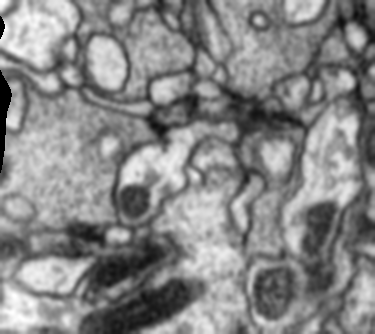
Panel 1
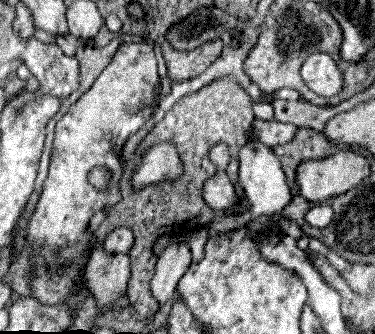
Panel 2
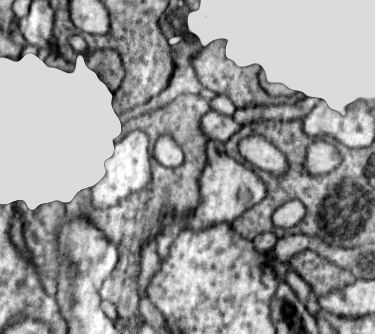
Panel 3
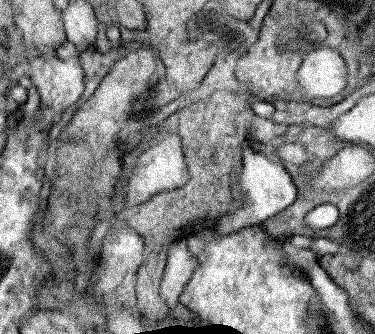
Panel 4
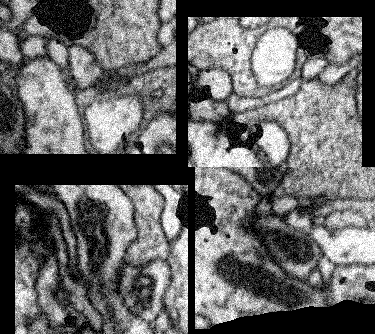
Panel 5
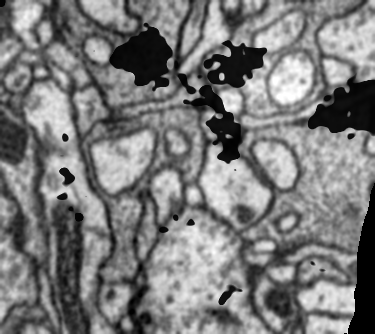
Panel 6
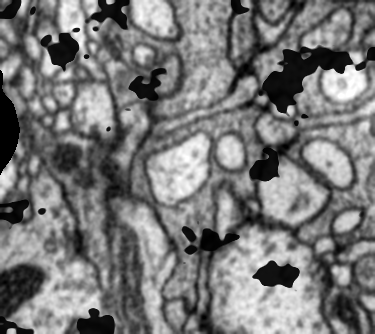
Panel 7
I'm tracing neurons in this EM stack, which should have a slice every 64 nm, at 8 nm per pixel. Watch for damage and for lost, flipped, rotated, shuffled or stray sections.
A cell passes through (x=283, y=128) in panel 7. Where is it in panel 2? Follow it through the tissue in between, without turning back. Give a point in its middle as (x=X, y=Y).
(x=272, y=134)

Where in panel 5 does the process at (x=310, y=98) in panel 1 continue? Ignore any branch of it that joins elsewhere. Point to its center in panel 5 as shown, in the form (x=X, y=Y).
(x=58, y=50)

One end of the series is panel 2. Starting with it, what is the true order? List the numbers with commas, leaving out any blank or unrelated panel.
2, 4, 3, 7, 6, 5, 1

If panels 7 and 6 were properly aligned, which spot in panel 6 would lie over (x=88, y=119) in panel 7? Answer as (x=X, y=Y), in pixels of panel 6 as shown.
(x=38, y=106)

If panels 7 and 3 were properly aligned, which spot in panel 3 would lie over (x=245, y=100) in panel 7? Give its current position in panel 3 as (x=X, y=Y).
(x=180, y=96)

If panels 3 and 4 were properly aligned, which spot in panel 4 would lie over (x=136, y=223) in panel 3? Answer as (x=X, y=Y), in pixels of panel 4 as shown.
(x=167, y=220)

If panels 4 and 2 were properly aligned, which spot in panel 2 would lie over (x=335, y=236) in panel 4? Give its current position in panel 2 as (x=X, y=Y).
(x=328, y=237)

